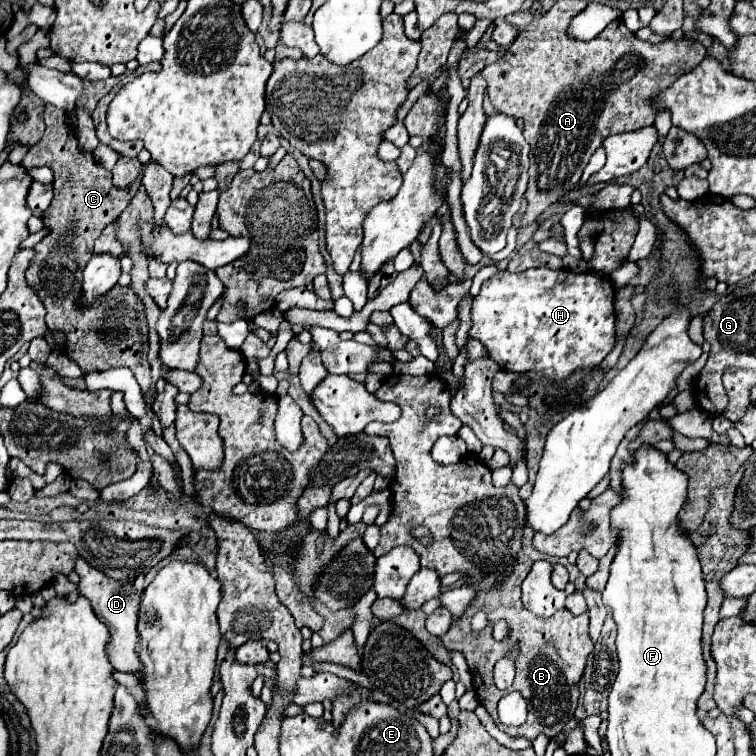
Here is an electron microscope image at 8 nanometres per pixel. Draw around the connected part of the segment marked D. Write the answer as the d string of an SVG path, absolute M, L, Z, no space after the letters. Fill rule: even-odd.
M77 557L75 559L75 567L73 571L77 571L79 575L79 595L87 597L95 615L99 617L101 623L107 625L111 639L109 639L109 663L113 665L113 669L117 671L135 671L141 667L141 661L137 659L137 605L139 605L139 595L133 591L133 585L129 581L117 581L111 577L105 577L101 571L93 569L85 559Z

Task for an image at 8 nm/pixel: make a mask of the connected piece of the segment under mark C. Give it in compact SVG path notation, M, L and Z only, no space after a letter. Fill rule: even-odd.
M45 105L45 133L37 145L33 145L23 157L23 167L51 167L55 179L53 203L43 213L43 227L49 231L37 245L33 245L35 257L31 261L31 287L47 309L45 323L49 329L61 331L67 337L63 351L73 359L83 373L107 371L113 367L127 367L135 375L143 393L149 393L151 371L147 363L147 319L143 315L141 299L129 287L113 287L105 297L99 297L89 309L77 305L81 291L83 269L91 259L93 243L107 225L117 219L137 193L141 181L133 185L115 187L111 171L101 167L93 155L79 147L77 135L71 123L67 123L67 111L53 105Z

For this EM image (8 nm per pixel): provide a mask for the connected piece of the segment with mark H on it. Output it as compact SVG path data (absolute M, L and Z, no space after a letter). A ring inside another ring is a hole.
M527 269L523 273L499 271L481 285L481 293L473 299L473 327L469 335L481 341L489 357L505 371L525 373L541 371L553 381L569 377L573 369L585 365L599 365L615 345L615 287L607 277L593 273L575 275L573 271L549 271L549 269Z

